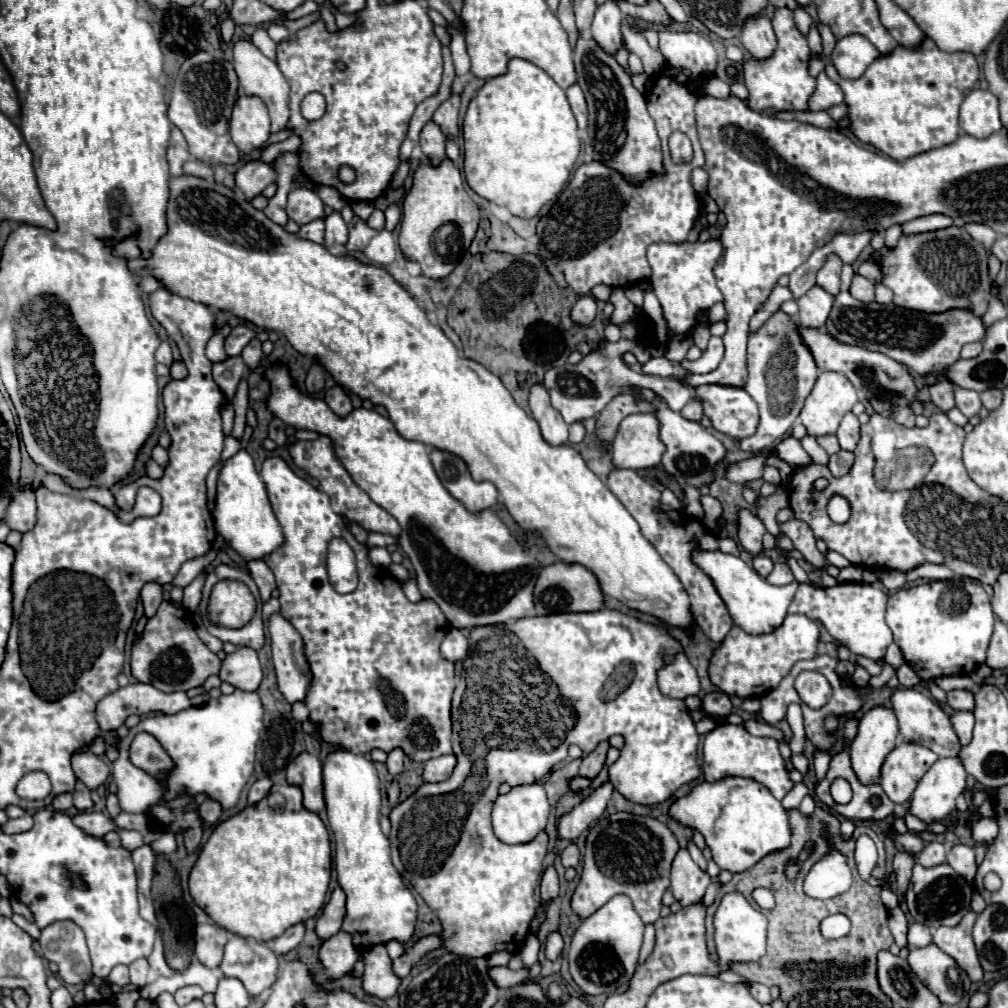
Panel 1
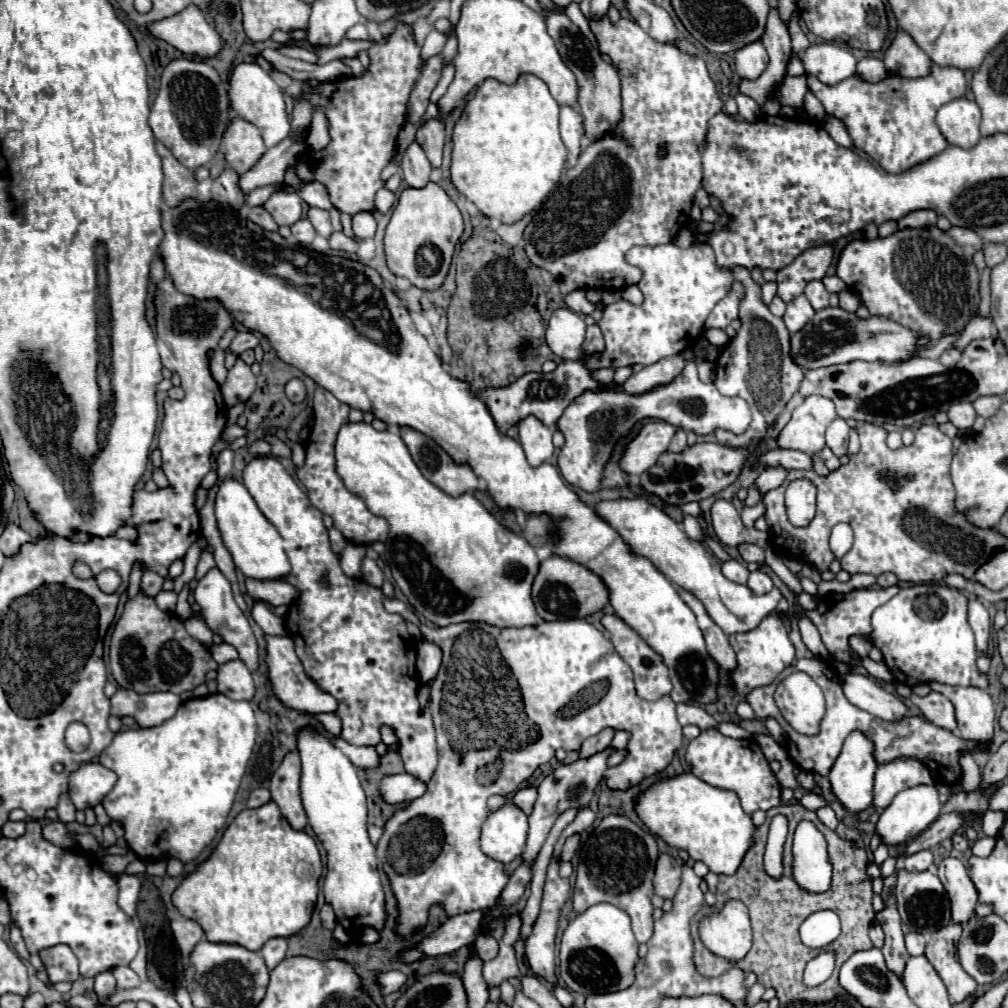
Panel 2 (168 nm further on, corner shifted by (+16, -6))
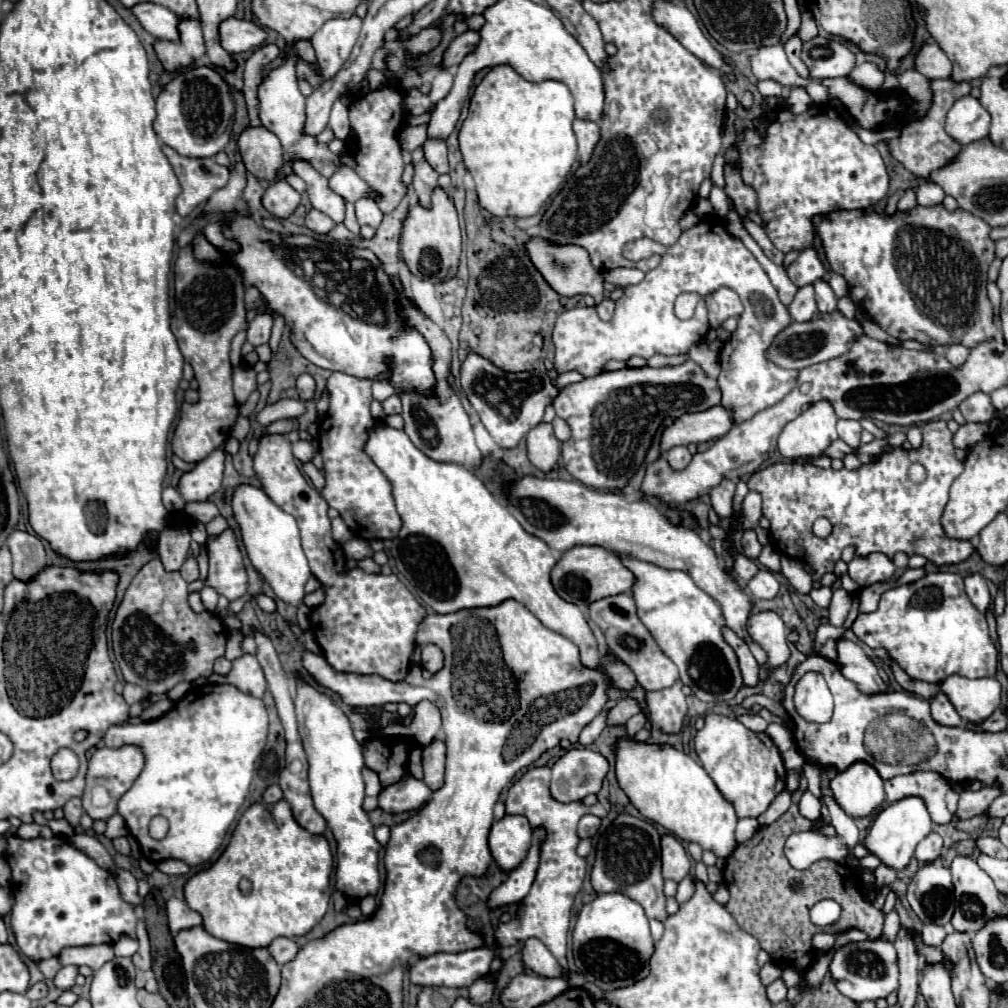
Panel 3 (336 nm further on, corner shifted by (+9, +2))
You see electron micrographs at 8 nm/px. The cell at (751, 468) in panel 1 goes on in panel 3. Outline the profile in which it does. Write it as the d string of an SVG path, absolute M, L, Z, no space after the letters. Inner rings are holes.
M835 440L835 442L823 452L823 456L829 456L829 458L843 458L847 452L855 452L855 448L849 448L847 444L843 444L843 440Z

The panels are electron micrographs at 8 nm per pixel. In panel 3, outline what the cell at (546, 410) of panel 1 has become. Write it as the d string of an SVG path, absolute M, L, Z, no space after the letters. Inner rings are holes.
M547 422L537 424L527 434L529 460L543 472L551 472L561 454L561 442L555 438L553 426Z

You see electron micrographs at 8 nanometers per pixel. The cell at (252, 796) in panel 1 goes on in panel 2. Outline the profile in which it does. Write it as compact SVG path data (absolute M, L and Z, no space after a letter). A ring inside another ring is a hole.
M256 788L250 792L250 798L248 798L248 806L250 808L258 808L262 804L266 804L270 800L270 792L266 788Z

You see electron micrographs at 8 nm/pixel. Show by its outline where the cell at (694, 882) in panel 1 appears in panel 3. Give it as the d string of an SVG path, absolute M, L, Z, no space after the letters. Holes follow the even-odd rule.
M671 834L661 838L661 863L665 880L681 882L685 876L689 876L691 858L683 848L683 844Z

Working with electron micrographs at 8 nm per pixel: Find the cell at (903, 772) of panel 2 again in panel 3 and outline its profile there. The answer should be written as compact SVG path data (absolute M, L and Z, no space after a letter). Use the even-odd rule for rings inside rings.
M917 770L885 780L885 794L889 802L897 802L905 796L919 796L925 800L927 810L931 812L931 820L935 824L945 824L953 818L953 814L945 808L947 790L949 782L931 770Z

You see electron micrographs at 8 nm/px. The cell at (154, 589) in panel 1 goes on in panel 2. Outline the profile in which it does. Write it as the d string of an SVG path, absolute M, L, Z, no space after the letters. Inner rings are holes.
M146 570L144 576L142 576L142 584L140 584L140 588L142 588L142 592L146 592L148 596L156 596L156 594L162 590L164 580L166 580L164 576L160 576L160 574L152 572L152 570Z

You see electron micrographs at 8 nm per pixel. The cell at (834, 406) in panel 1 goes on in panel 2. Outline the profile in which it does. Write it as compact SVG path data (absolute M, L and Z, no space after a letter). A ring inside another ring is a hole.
M808 396L794 408L792 420L778 434L778 448L818 454L826 446L824 432L834 418L836 410L832 400L824 396Z

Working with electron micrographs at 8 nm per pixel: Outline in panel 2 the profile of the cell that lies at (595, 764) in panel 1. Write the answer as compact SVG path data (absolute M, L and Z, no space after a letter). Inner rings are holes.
M604 728L604 730L598 732L596 736L590 736L588 740L584 740L584 744L582 744L582 748L580 748L580 756L582 756L582 758L588 758L588 756L604 750L604 748L612 742L614 734L616 734L614 728Z

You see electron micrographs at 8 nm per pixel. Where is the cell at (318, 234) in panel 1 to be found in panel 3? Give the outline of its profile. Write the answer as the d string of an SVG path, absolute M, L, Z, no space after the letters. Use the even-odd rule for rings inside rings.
M311 210L311 212L307 212L305 226L307 226L309 230L317 232L317 234L327 234L327 232L335 226L335 222L333 222L329 216L321 214L319 210Z

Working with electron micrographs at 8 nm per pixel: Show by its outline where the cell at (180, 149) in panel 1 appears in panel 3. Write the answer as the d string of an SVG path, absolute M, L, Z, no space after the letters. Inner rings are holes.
M163 146L163 152L181 184L181 194L177 196L177 212L181 216L193 214L215 190L223 188L229 180L229 170L215 164L213 158L185 158L169 146Z

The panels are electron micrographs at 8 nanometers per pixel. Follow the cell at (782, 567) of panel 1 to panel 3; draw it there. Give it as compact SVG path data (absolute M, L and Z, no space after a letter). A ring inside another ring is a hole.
M761 568L749 582L747 582L749 592L755 598L775 598L779 592L779 582L775 578L775 574L767 568Z

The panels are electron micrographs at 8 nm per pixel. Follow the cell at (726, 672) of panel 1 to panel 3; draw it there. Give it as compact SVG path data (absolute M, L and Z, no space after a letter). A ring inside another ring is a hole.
M767 610L749 616L747 630L753 642L757 642L767 652L767 662L759 666L759 678L763 682L769 678L769 672L773 668L783 666L791 656L789 642L787 642L787 628L777 612Z

